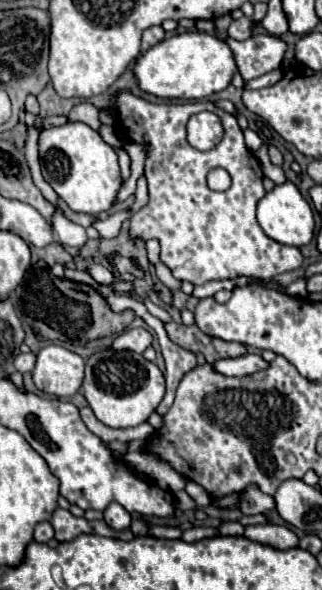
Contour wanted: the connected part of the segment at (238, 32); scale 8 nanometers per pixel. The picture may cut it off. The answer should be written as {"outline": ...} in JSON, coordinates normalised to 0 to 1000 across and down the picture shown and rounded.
{"outline":[[[755,27],[748,34],[724,34],[711,44],[711,61],[730,68],[767,68],[786,58],[792,47],[792,34]]]}

